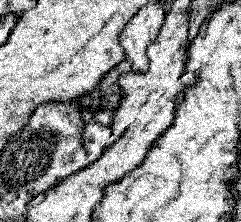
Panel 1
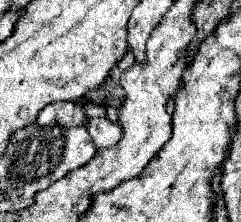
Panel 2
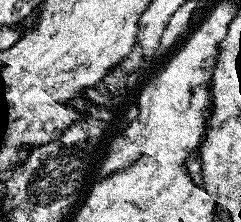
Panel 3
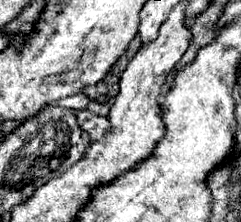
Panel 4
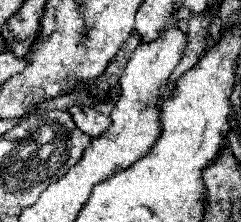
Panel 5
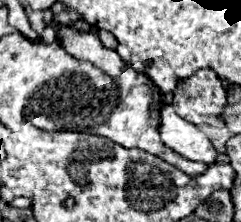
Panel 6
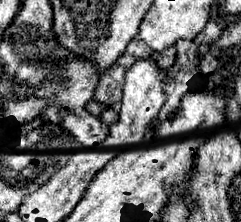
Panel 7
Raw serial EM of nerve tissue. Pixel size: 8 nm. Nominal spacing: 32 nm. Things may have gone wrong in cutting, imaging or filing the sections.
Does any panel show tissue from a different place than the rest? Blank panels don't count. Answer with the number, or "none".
6

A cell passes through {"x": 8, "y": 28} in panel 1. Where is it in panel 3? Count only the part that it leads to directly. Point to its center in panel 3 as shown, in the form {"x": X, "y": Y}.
{"x": 1, "y": 41}

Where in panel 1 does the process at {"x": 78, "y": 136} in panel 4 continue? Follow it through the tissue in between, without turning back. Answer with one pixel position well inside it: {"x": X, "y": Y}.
{"x": 49, "y": 150}

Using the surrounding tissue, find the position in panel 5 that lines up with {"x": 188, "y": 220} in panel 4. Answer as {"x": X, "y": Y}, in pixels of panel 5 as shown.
{"x": 186, "y": 219}

